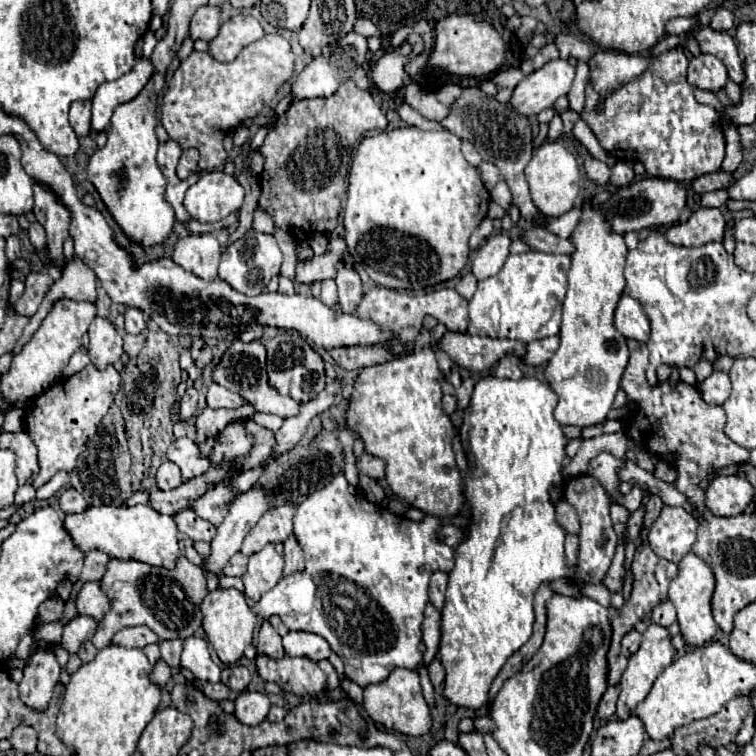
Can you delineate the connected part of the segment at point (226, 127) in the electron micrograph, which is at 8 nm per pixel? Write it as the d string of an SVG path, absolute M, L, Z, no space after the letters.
M267 34L249 44L233 62L227 64L215 60L209 52L191 52L191 56L181 62L163 96L163 128L181 148L199 150L199 168L203 172L219 170L227 160L223 148L225 134L239 126L241 120L257 116L261 108L275 98L277 90L293 76L293 60L295 56L289 42L279 34Z

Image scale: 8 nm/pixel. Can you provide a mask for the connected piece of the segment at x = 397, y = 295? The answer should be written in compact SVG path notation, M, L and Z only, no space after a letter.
M375 286L371 292L367 292L359 304L359 308L353 312L353 316L363 316L365 320L375 320L375 324L383 324L383 328L391 328L403 344L411 344L415 340L415 332L423 328L423 318L433 316L439 322L443 322L451 332L465 332L467 330L467 300L463 300L457 290L453 288L439 288L433 292L427 292L423 296L413 296L413 294L403 294L393 288L383 288Z

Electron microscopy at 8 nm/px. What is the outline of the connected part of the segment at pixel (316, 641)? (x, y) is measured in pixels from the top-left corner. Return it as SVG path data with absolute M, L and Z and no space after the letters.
M289 632L287 636L283 636L283 646L287 656L305 656L313 662L331 656L331 646L327 644L327 640L313 632Z

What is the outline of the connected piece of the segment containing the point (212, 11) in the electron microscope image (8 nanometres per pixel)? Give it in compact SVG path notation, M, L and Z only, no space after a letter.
M201 6L191 18L191 40L213 40L221 28L221 8L219 6Z

